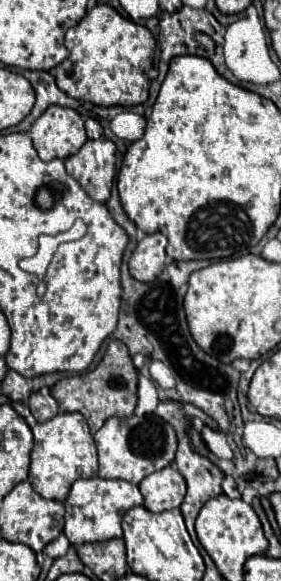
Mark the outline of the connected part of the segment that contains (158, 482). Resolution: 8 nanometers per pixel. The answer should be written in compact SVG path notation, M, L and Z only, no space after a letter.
M168 465L140 481L140 493L144 497L144 507L148 511L160 513L166 509L176 509L184 501L186 481L174 465Z

